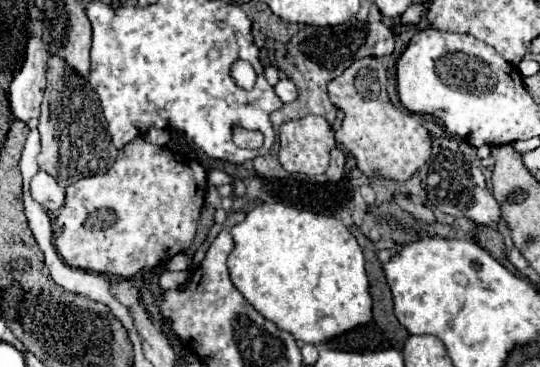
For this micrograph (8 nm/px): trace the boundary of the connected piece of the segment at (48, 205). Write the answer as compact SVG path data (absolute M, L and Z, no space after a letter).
M43 170L37 172L37 176L31 180L31 194L49 212L55 212L65 204L65 190Z

